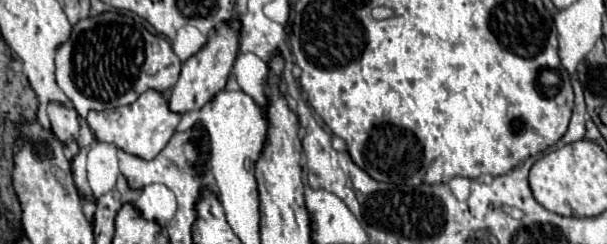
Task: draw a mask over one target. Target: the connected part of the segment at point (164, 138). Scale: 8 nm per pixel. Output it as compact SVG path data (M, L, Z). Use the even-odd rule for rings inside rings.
M149 89L145 91L133 105L109 109L109 111L91 111L87 115L87 123L95 137L105 143L113 143L123 151L129 151L143 159L153 159L153 155L159 155L159 151L165 147L165 143L171 139L179 125L181 115L173 113L169 109L169 101L163 99L161 91Z

